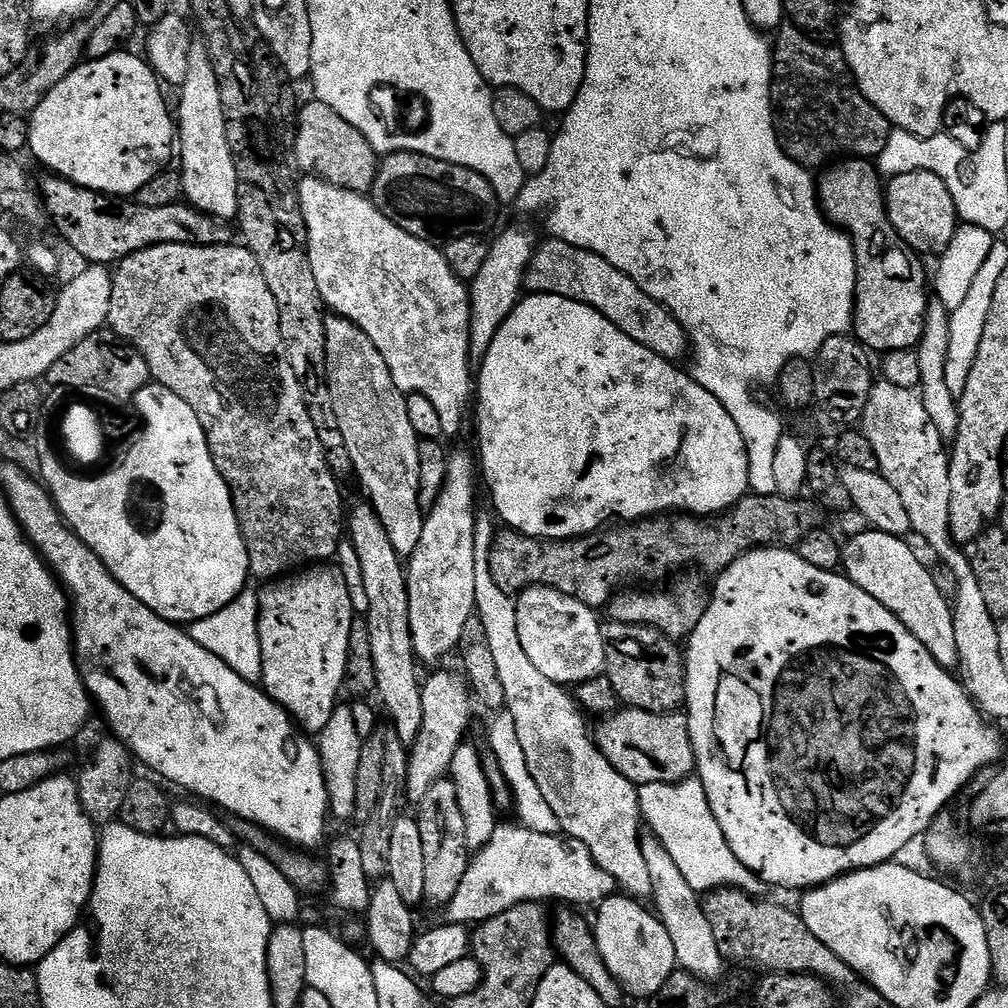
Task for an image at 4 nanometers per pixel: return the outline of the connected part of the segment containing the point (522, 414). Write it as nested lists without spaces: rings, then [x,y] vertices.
[[[545,292],[525,295],[519,304],[513,306],[498,334],[494,334],[490,350],[479,361],[474,396],[478,401],[474,416],[480,419],[478,464],[482,469],[483,483],[484,480],[488,483],[488,492],[492,495],[493,506],[496,507],[495,515],[500,515],[508,523],[505,525],[511,531],[519,532],[521,536],[533,536],[535,540],[573,540],[575,536],[586,536],[589,532],[600,531],[617,518],[624,522],[635,522],[668,514],[673,510],[693,516],[714,516],[717,512],[735,508],[743,496],[749,495],[750,466],[746,442],[742,438],[742,430],[734,426],[734,418],[730,418],[726,406],[722,406],[722,402],[718,402],[718,398],[714,398],[710,390],[701,386],[695,375],[688,373],[687,376],[673,361],[634,342],[634,338],[622,334],[622,330],[618,330],[614,322],[602,318],[598,310],[582,302]]]

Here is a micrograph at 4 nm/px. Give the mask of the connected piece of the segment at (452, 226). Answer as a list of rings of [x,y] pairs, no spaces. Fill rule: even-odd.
[[[417,152],[387,153],[376,169],[370,199],[390,222],[429,242],[447,242],[466,234],[484,236],[502,211],[500,199],[482,174]]]

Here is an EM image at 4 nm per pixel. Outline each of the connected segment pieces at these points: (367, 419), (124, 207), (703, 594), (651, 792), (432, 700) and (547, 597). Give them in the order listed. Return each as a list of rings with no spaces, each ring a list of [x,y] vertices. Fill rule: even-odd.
[[[335,314],[325,315],[324,321],[326,374],[338,430],[342,430],[344,445],[350,450],[355,475],[360,475],[368,491],[367,499],[386,526],[394,550],[402,558],[411,558],[422,539],[426,513],[418,502],[421,439],[410,422],[408,401],[398,390],[378,346],[357,324]]]
[[[55,174],[39,177],[38,187],[50,224],[52,220],[57,234],[92,266],[115,266],[130,253],[159,244],[214,246],[233,243],[238,236],[237,229],[229,221],[200,212],[187,202],[142,206],[135,199],[104,196]]]
[[[681,575],[676,585],[669,592],[656,592],[660,590],[644,590],[648,592],[628,592],[613,595],[607,605],[606,612],[612,620],[623,624],[645,624],[657,628],[664,636],[677,642],[687,641],[692,631],[702,622],[702,614],[706,614],[710,599],[709,585],[704,585],[699,580],[701,577]],[[628,592],[628,593],[627,593]],[[624,595],[625,596],[620,596]]]
[[[698,778],[681,780],[679,784],[642,784],[640,794],[640,813],[645,825],[650,827],[651,835],[656,836],[666,846],[666,854],[674,858],[678,870],[682,870],[686,882],[697,894],[707,894],[713,888],[747,889],[753,883],[752,872],[738,858],[718,826],[718,818],[710,810],[706,790]]]
[[[459,671],[436,672],[422,684],[422,730],[416,743],[411,745],[407,799],[418,802],[426,798],[426,790],[434,782],[449,775],[448,767],[454,758],[454,750],[465,743],[464,731],[472,720],[474,692],[467,679]]]
[[[541,587],[527,588],[515,597],[514,603],[522,650],[526,650],[526,658],[550,682],[575,686],[605,671],[608,659],[600,633],[602,620],[593,609],[558,590]]]

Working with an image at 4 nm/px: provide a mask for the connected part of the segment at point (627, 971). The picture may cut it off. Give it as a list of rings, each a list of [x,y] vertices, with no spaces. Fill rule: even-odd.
[[[613,894],[595,909],[594,931],[598,950],[602,950],[602,958],[614,974],[620,987],[629,997],[647,998],[658,990],[662,990],[662,982],[677,971],[678,965],[674,954],[674,942],[670,942],[670,934],[666,934],[666,926],[660,921],[655,911],[643,908],[639,899],[627,894]]]

